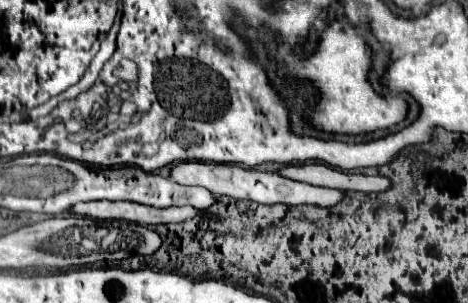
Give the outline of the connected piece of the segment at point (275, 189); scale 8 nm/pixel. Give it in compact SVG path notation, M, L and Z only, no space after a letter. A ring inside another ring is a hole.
M187 161L187 163L177 163L171 169L171 179L181 183L181 185L193 185L193 187L205 187L209 189L215 197L227 195L233 199L249 199L265 205L273 203L283 203L283 205L319 205L319 207L331 207L341 201L343 193L337 189L321 189L313 187L309 183L285 179L275 173L263 173L257 169L245 169L239 165L221 165L221 163L197 163L197 161Z

